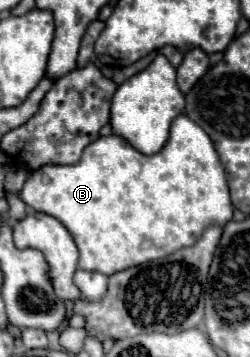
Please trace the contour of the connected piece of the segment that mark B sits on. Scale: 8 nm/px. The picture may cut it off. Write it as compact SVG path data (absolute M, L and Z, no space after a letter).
M184 114L174 118L168 142L154 156L144 156L122 136L110 134L88 144L82 152L80 164L44 164L44 168L34 170L18 196L32 210L46 212L66 226L80 250L82 270L96 270L106 276L192 246L206 228L224 226L232 220L234 210L224 168L212 140L194 120Z

